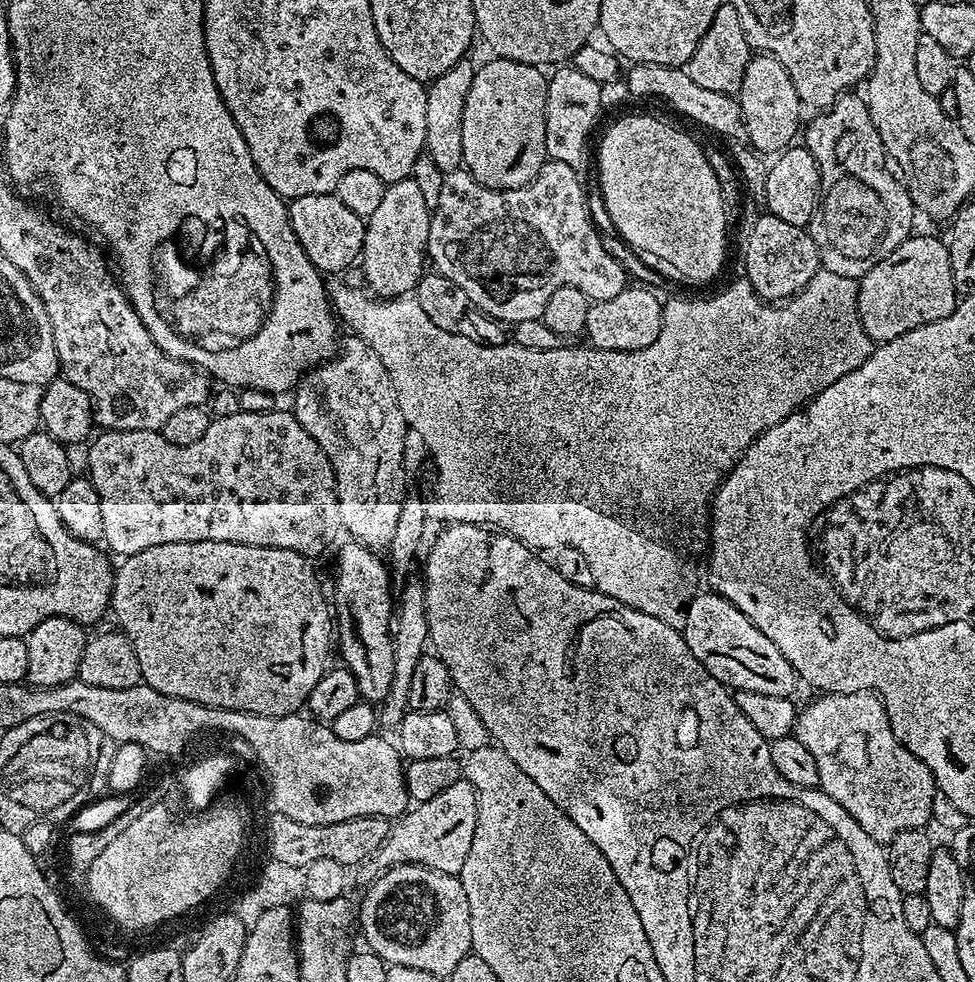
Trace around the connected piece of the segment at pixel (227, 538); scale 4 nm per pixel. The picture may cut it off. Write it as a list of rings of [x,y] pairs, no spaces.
[[[288,411],[288,412],[232,412],[232,413],[230,413],[230,414],[229,414],[229,416],[220,416],[220,417],[219,417],[219,416],[218,416],[218,415],[217,415],[217,416],[216,416],[216,417],[215,417],[215,418],[213,418],[213,419],[212,419],[212,421],[211,421],[211,422],[210,422],[210,426],[206,426],[206,434],[202,434],[202,438],[198,438],[198,442],[194,442],[194,443],[193,443],[193,444],[192,444],[192,445],[191,445],[191,446],[174,446],[174,445],[173,445],[173,444],[171,444],[171,443],[170,443],[170,442],[166,442],[166,438],[165,438],[165,437],[164,437],[164,436],[161,436],[161,435],[160,435],[160,433],[159,433],[159,432],[151,432],[151,431],[150,431],[150,430],[122,430],[122,431],[121,431],[121,432],[113,432],[113,431],[111,431],[111,430],[104,430],[104,431],[101,431],[101,432],[100,432],[100,433],[99,433],[99,434],[100,434],[100,435],[101,435],[101,436],[100,436],[100,437],[98,437],[98,436],[99,436],[99,435],[97,435],[97,436],[96,436],[96,437],[95,437],[95,439],[93,439],[93,440],[92,440],[92,441],[91,441],[91,443],[89,443],[89,468],[88,468],[88,470],[87,470],[87,473],[86,473],[86,475],[87,475],[87,477],[88,477],[88,479],[89,479],[89,480],[91,480],[91,482],[92,482],[92,485],[93,485],[93,486],[94,486],[94,490],[98,490],[98,498],[102,498],[102,530],[103,530],[103,531],[104,531],[104,538],[103,538],[103,543],[104,543],[104,544],[105,544],[105,545],[107,545],[107,544],[109,544],[109,546],[110,546],[110,547],[112,547],[112,548],[113,548],[113,550],[114,550],[114,551],[116,551],[116,552],[117,552],[117,554],[118,554],[118,555],[117,555],[117,557],[120,557],[120,558],[123,558],[123,557],[126,557],[126,556],[133,556],[133,555],[134,555],[134,554],[138,554],[138,553],[139,553],[139,552],[141,552],[141,551],[142,551],[142,550],[150,550],[150,546],[166,546],[166,542],[234,542],[234,543],[235,543],[235,544],[245,544],[245,545],[246,545],[246,546],[266,546],[266,547],[267,547],[267,548],[281,548],[281,549],[282,549],[282,550],[294,550],[294,551],[295,551],[295,552],[297,552],[297,553],[298,553],[298,554],[302,554],[302,555],[303,555],[303,556],[307,556],[307,557],[309,557],[309,558],[317,558],[317,557],[316,557],[316,556],[320,556],[320,555],[322,555],[322,554],[323,554],[323,552],[324,552],[324,551],[326,551],[326,550],[327,550],[327,548],[328,548],[328,547],[330,547],[330,546],[331,546],[331,544],[332,544],[332,543],[334,543],[334,542],[335,542],[335,540],[336,540],[336,539],[338,539],[338,538],[339,538],[339,536],[342,536],[342,533],[343,533],[343,532],[344,532],[344,523],[343,523],[343,522],[342,522],[342,513],[341,513],[341,512],[340,512],[340,511],[339,511],[339,510],[338,510],[338,490],[337,490],[337,489],[336,489],[336,479],[335,479],[335,478],[334,478],[334,470],[333,470],[333,469],[332,469],[332,467],[331,467],[331,466],[330,466],[330,458],[326,458],[326,454],[325,454],[325,453],[324,453],[324,451],[323,451],[323,450],[322,450],[322,446],[318,446],[318,442],[314,442],[314,438],[310,438],[310,434],[306,434],[306,430],[305,430],[305,429],[304,429],[304,428],[303,428],[303,427],[302,427],[302,426],[301,426],[301,425],[300,425],[300,423],[299,423],[299,422],[298,422],[298,418],[297,418],[297,417],[296,417],[296,415],[295,415],[295,414],[293,414],[293,413],[292,413],[292,412],[291,412],[291,411]]]

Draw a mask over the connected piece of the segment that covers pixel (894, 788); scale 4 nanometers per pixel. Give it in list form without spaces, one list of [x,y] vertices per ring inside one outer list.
[[[829,692],[817,695],[817,697],[817,700],[810,701],[805,708],[803,705],[797,711],[794,734],[798,738],[798,742],[802,742],[802,746],[806,746],[806,750],[810,750],[814,763],[818,765],[820,791],[825,792],[834,802],[838,802],[838,806],[842,806],[842,810],[846,810],[846,814],[850,814],[850,818],[854,818],[854,822],[858,822],[858,826],[862,826],[862,830],[866,830],[866,834],[870,834],[870,838],[874,838],[882,845],[887,846],[902,830],[923,829],[924,823],[932,816],[932,807],[935,806],[936,800],[938,801],[936,779],[922,761],[914,758],[914,754],[910,754],[910,750],[906,750],[906,746],[902,746],[902,742],[898,742],[898,738],[894,738],[894,730],[890,730],[890,718],[884,709],[884,701],[874,692]]]

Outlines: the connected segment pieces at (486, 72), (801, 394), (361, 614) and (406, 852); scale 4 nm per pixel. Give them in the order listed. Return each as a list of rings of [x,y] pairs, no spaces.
[[[492,58],[489,64],[479,65],[474,74],[474,82],[470,82],[470,94],[466,94],[466,110],[462,110],[462,154],[464,155],[463,167],[476,181],[487,188],[500,188],[504,192],[506,190],[514,190],[526,186],[540,173],[540,168],[545,162],[544,151],[546,150],[546,90],[548,89],[548,81],[545,73],[535,64],[523,64],[522,62],[514,62],[513,60],[501,60]]]
[[[820,267],[814,274],[814,278],[810,278],[810,282],[806,282],[806,286],[797,296],[793,296],[791,300],[783,302],[765,302],[761,300],[747,279],[739,278],[733,282],[729,288],[721,290],[717,296],[708,296],[705,300],[672,300],[663,305],[660,314],[660,329],[658,330],[658,338],[654,338],[654,342],[650,342],[650,346],[646,346],[642,350],[630,350],[623,352],[622,350],[602,350],[591,346],[583,346],[584,348],[571,348],[565,346],[555,348],[554,350],[526,350],[526,346],[518,346],[511,342],[502,344],[479,344],[470,338],[462,338],[458,334],[450,334],[450,330],[441,330],[439,326],[434,326],[434,322],[430,322],[430,318],[424,311],[422,306],[418,306],[415,295],[394,296],[391,298],[373,298],[363,287],[360,288],[332,288],[330,299],[334,307],[335,313],[338,315],[339,321],[351,330],[361,340],[366,342],[366,346],[370,346],[370,350],[374,350],[374,354],[378,354],[378,358],[382,358],[382,366],[386,366],[386,374],[390,374],[390,382],[394,386],[394,394],[398,398],[398,410],[402,410],[402,418],[406,418],[409,429],[428,447],[428,452],[432,455],[432,460],[436,463],[436,506],[434,502],[434,512],[444,519],[448,524],[479,524],[487,526],[489,529],[504,532],[508,536],[512,536],[518,542],[522,542],[525,546],[533,550],[544,550],[540,548],[549,548],[555,550],[557,548],[573,548],[578,550],[586,558],[587,564],[590,566],[590,571],[594,574],[595,591],[606,594],[610,598],[614,598],[618,602],[622,602],[626,606],[630,606],[634,610],[642,610],[642,614],[650,614],[650,618],[658,618],[658,622],[666,622],[666,626],[671,628],[683,629],[684,627],[684,609],[692,601],[694,595],[694,587],[692,588],[692,579],[696,576],[696,551],[699,550],[699,540],[706,536],[706,517],[710,512],[712,496],[716,493],[716,487],[720,485],[720,481],[725,475],[732,471],[732,468],[740,461],[740,457],[744,455],[745,450],[750,447],[753,440],[757,436],[761,436],[770,426],[774,426],[778,422],[782,422],[782,418],[786,418],[797,408],[803,408],[809,400],[813,400],[822,390],[826,390],[826,386],[830,386],[834,382],[838,382],[838,378],[842,378],[842,374],[850,374],[850,370],[858,370],[858,366],[862,366],[862,362],[866,362],[866,358],[870,358],[874,341],[862,330],[860,315],[856,309],[856,299],[858,298],[859,283],[853,277],[843,276],[842,274],[834,274],[824,267]]]
[[[348,542],[336,560],[334,624],[338,629],[338,652],[340,648],[340,656],[344,659],[341,660],[343,667],[354,674],[361,697],[368,702],[383,702],[392,689],[396,662],[394,654],[394,591],[392,581],[389,580],[389,565],[377,553],[355,542]]]
[[[461,779],[450,786],[438,798],[416,804],[391,825],[388,838],[376,853],[375,863],[387,870],[395,864],[418,864],[434,872],[459,876],[466,854],[470,854],[470,842],[474,842],[474,826],[478,826],[478,798],[474,786]]]

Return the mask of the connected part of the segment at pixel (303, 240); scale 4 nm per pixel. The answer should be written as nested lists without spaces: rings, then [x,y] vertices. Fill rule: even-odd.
[[[331,192],[306,194],[288,204],[288,217],[294,234],[306,250],[306,258],[322,274],[344,272],[352,263],[361,259],[364,250],[365,217],[354,214]]]

